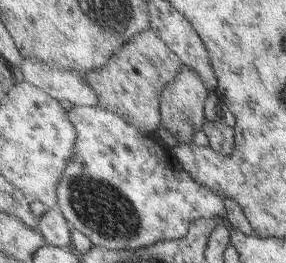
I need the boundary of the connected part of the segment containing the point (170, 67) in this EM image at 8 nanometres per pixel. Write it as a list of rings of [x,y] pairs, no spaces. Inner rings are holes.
[[[147,30],[130,40],[105,66],[83,73],[82,78],[96,92],[97,106],[117,113],[144,133],[155,134],[162,125],[161,99],[165,91],[180,72],[184,63],[181,57],[155,31]],[[151,36],[159,38],[163,44],[155,44],[151,50]]]

